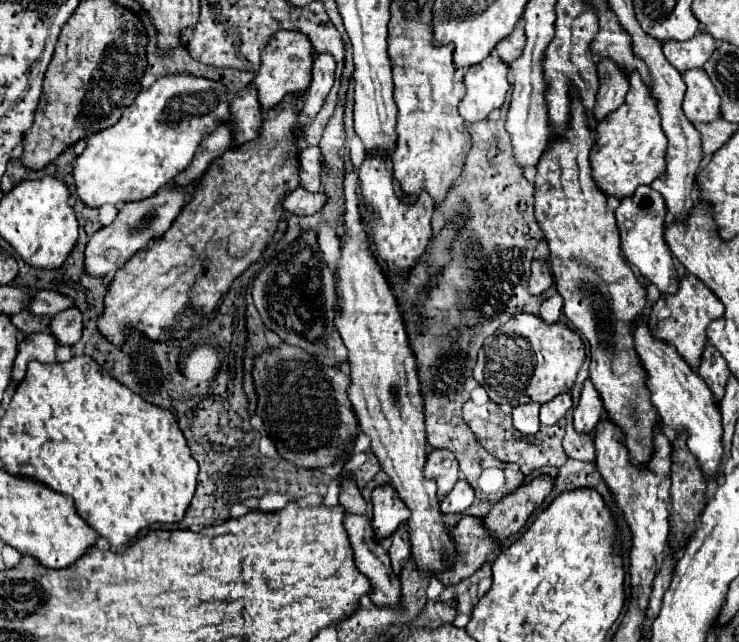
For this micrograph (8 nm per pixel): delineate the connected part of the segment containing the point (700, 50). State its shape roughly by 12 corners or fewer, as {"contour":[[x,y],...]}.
{"contour":[[711,34],[665,42],[665,58],[679,70],[703,68],[715,50]]}

